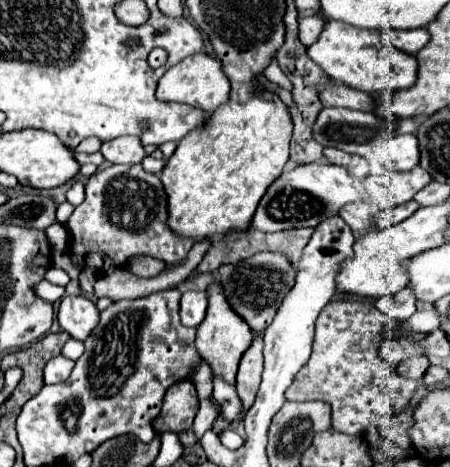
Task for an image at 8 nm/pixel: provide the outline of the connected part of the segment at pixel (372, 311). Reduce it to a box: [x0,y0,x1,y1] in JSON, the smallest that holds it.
[286,301,418,435]

